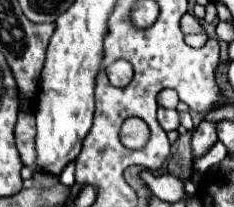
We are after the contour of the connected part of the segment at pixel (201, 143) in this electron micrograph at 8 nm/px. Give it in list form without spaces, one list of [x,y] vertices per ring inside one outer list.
[[[202,121],[190,141],[190,151],[192,151],[192,159],[200,159],[202,153],[208,153],[212,149],[212,145],[218,141],[216,137],[216,127],[212,121]]]

